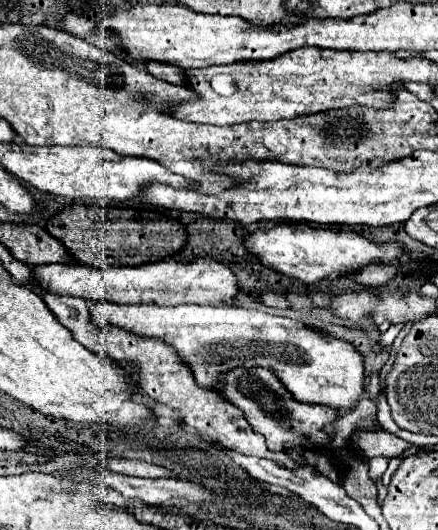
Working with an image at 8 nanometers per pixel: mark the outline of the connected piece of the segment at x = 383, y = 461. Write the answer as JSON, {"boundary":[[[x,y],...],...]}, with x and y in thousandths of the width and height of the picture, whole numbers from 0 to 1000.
{"boundary":[[[852,862],[852,866],[842,866],[842,881],[847,881],[842,900],[847,900],[852,908],[879,892],[879,885],[884,885],[884,870],[888,870],[884,862]]]}

